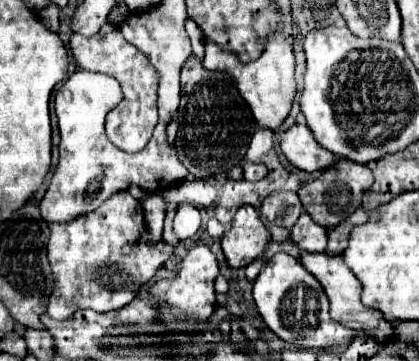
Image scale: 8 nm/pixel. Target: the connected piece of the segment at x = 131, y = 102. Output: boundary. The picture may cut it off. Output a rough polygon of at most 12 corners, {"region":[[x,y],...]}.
{"region":[[104,24],[72,34],[80,68],[114,76],[124,98],[106,134],[140,152],[156,126],[158,72]]}

